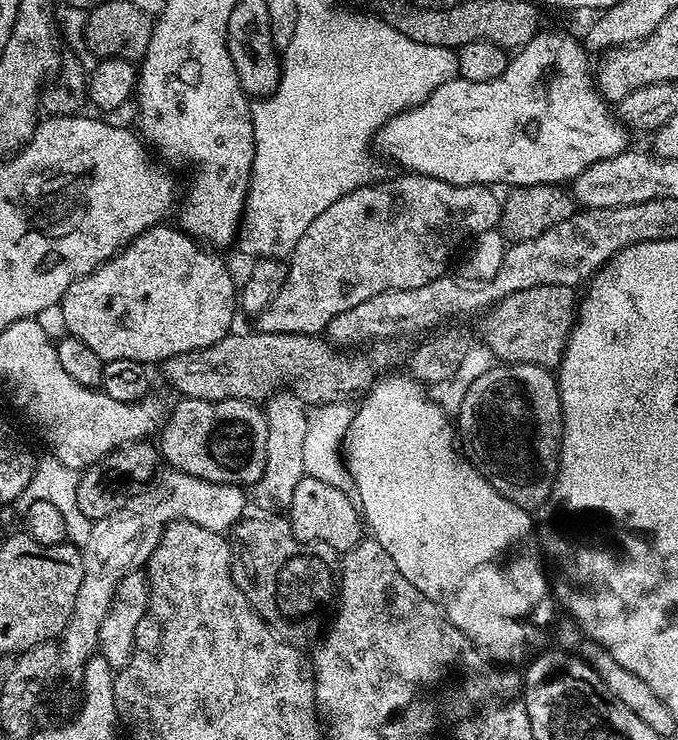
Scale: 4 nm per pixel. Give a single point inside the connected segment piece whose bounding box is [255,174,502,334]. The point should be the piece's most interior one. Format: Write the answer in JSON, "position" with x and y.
{"position":[398,234]}

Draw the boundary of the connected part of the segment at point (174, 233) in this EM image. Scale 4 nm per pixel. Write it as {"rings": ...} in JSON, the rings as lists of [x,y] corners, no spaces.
{"rings":[[[153,226],[142,233],[141,236],[129,240],[111,260],[107,260],[105,264],[92,269],[91,272],[74,281],[66,290],[64,299],[59,303],[60,309],[66,314],[68,332],[73,336],[77,336],[82,342],[86,342],[86,346],[90,346],[90,350],[94,350],[94,354],[98,354],[106,362],[110,360],[139,360],[141,364],[148,366],[151,365],[151,360],[163,362],[163,360],[174,354],[186,354],[187,352],[197,352],[200,348],[209,348],[210,345],[216,344],[223,336],[229,335],[231,328],[228,327],[231,326],[236,312],[238,313],[238,284],[236,288],[235,282],[232,281],[231,270],[224,265],[224,260],[220,257],[223,255],[217,254],[205,247],[203,243],[193,240],[187,232],[181,232],[179,227],[164,227]]]}

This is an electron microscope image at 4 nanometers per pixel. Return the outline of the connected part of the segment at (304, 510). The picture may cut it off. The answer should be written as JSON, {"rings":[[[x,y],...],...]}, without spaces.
{"rings":[[[304,475],[294,490],[292,503],[287,505],[286,516],[292,526],[292,532],[299,540],[310,542],[326,542],[326,546],[334,546],[336,551],[343,554],[355,544],[360,543],[361,509],[356,509],[354,501],[343,488],[332,486],[310,475]]]}

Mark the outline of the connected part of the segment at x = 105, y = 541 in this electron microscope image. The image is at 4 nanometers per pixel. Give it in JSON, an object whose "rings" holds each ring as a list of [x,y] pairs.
{"rings":[[[184,474],[179,477],[181,480],[173,482],[172,492],[180,499],[173,508],[170,501],[160,500],[141,512],[116,512],[113,516],[104,516],[89,530],[88,548],[83,549],[84,577],[76,614],[62,637],[62,652],[67,663],[69,660],[77,666],[83,665],[97,651],[102,622],[110,610],[118,582],[127,572],[135,572],[147,565],[171,516],[193,520],[221,534],[227,533],[227,528],[239,518],[244,508],[243,490],[232,484],[211,484],[198,477],[196,474]]]}

